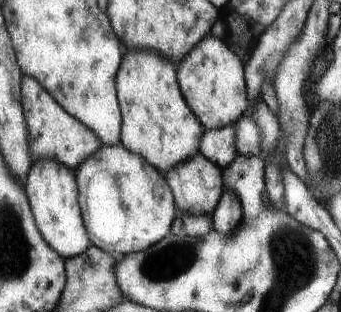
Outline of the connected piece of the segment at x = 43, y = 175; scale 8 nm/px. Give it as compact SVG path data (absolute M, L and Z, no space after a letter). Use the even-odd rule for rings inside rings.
M41 160L33 162L30 171L24 180L24 187L30 204L31 214L35 226L43 240L55 251L64 261L76 257L91 246L84 220L81 217L82 210L78 201L78 188L73 170L69 170L53 160Z

